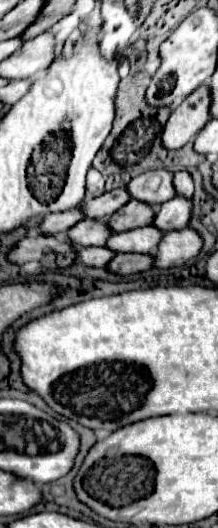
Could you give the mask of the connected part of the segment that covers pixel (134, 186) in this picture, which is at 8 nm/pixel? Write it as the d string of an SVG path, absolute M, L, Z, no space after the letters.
M157 169L157 171L147 171L143 175L137 175L127 183L127 193L135 201L157 207L175 197L173 173L165 169Z

